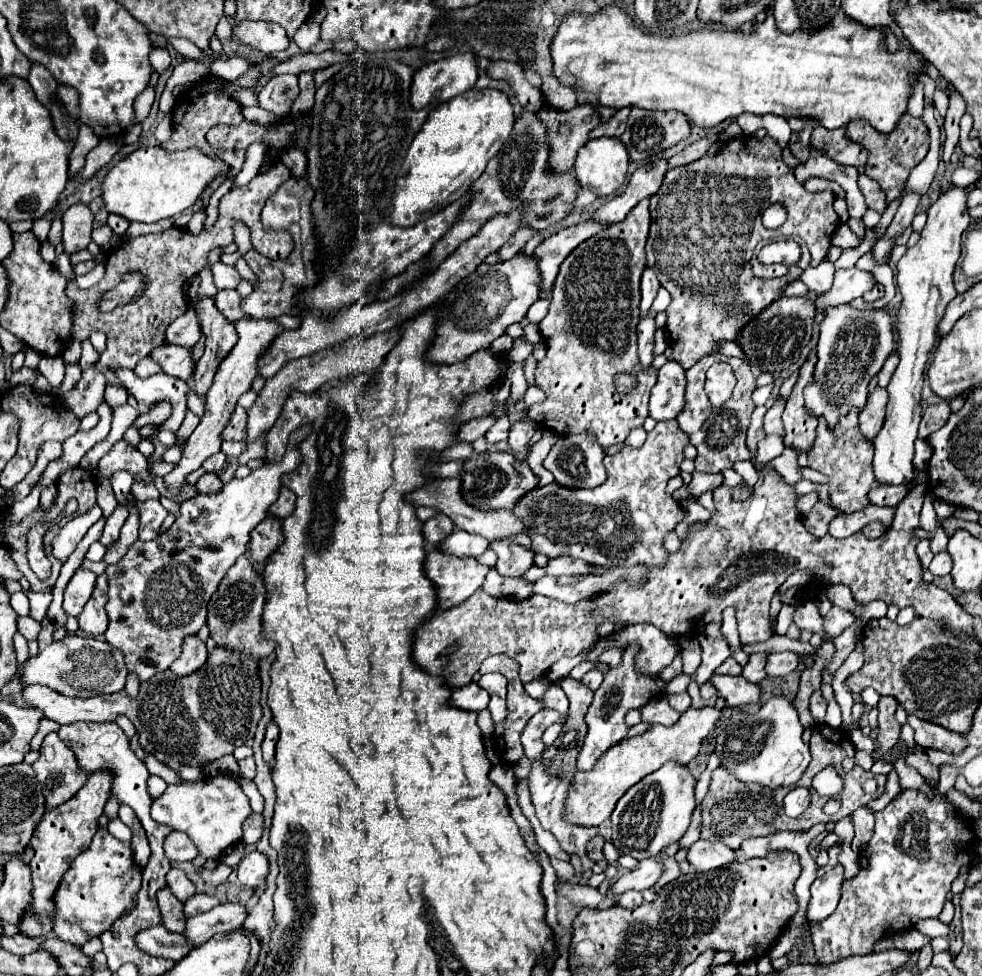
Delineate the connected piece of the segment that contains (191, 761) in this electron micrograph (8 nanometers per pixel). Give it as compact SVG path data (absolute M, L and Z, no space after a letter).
M216 645L214 651L210 651L204 667L200 667L198 671L184 675L184 677L174 677L170 669L156 673L150 681L144 681L140 685L140 691L134 699L128 697L126 691L118 691L112 695L96 695L96 697L66 697L44 685L28 685L24 689L24 699L28 705L42 709L42 713L48 719L60 725L70 725L78 721L106 723L106 721L116 721L116 717L120 715L126 715L136 727L138 743L142 745L142 749L154 755L160 763L178 771L184 765L202 767L204 761L212 763L220 759L222 755L228 755L236 747L246 745L248 741L254 739L258 721L262 719L260 687L262 687L262 681L260 681L260 661L258 659L246 655L244 651L232 651L224 645Z

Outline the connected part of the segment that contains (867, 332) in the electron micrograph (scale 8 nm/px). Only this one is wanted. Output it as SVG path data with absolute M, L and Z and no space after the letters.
M838 305L838 307L822 307L824 319L820 323L820 339L816 347L816 367L814 367L814 381L806 385L804 399L806 399L806 411L812 417L824 419L828 429L834 431L842 415L848 415L852 407L862 411L868 401L868 383L872 377L876 377L884 365L884 361L894 353L896 349L896 335L894 335L894 321L888 311L882 309L854 309L850 305Z

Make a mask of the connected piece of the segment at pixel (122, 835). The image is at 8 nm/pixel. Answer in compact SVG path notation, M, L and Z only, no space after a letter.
M118 818L109 820L107 830L120 841L124 842L131 841L132 838L131 830Z

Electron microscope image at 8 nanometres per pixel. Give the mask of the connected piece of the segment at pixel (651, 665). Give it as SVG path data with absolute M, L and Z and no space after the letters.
M630 625L618 631L614 637L618 637L618 645L622 645L622 649L630 641L638 641L642 647L638 653L638 669L654 675L670 665L672 659L680 653L680 647L668 641L666 635L654 625Z

